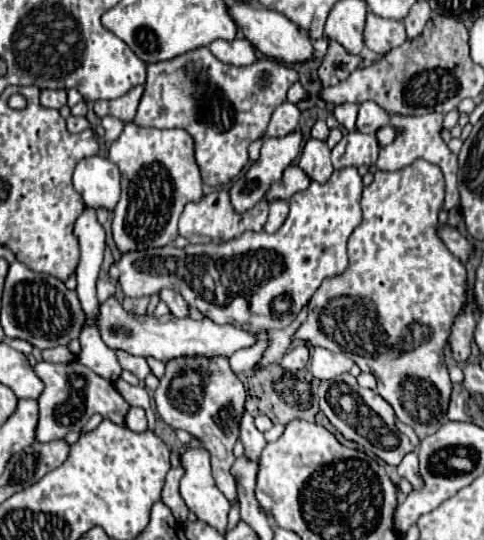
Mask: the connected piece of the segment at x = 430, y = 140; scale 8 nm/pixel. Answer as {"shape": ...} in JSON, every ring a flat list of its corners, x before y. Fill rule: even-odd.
{"shape":[[429,114,429,116,391,116,391,124,399,126,403,130,403,134,399,134,395,138,393,144,385,146,379,150,379,160,377,160,377,168,379,170,399,170,407,164,411,164,415,158,423,158,431,164,437,164,445,176,445,197,443,207,445,210,451,210,455,206,459,206,459,190,457,190,457,170,459,170,459,160,457,156,447,148,447,144,441,140,441,122,443,116,441,114]]}

